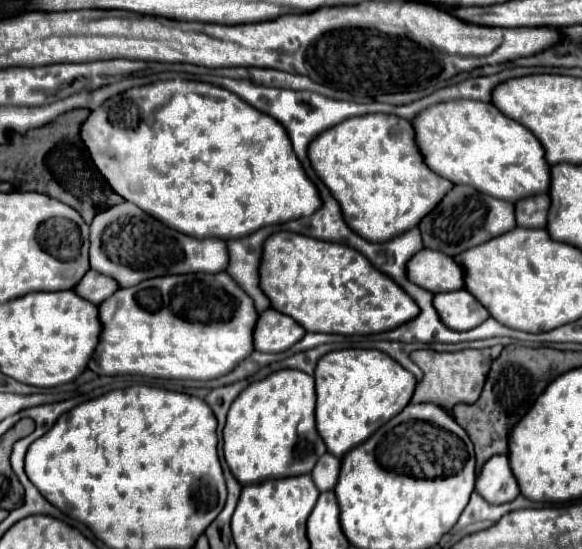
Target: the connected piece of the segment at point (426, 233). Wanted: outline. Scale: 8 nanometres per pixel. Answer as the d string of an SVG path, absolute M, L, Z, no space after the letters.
M454 185L452 191L448 191L448 195L444 195L444 199L440 199L440 203L418 223L424 247L442 251L446 255L458 255L510 231L512 227L516 227L512 203L484 195L468 185Z

